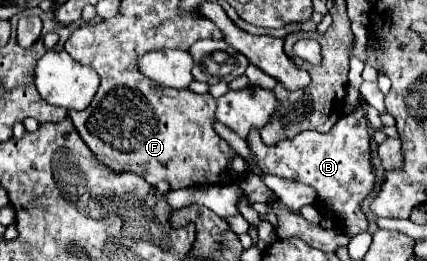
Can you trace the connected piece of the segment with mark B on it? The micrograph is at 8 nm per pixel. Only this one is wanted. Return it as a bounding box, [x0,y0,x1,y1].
[248,109,376,239]

